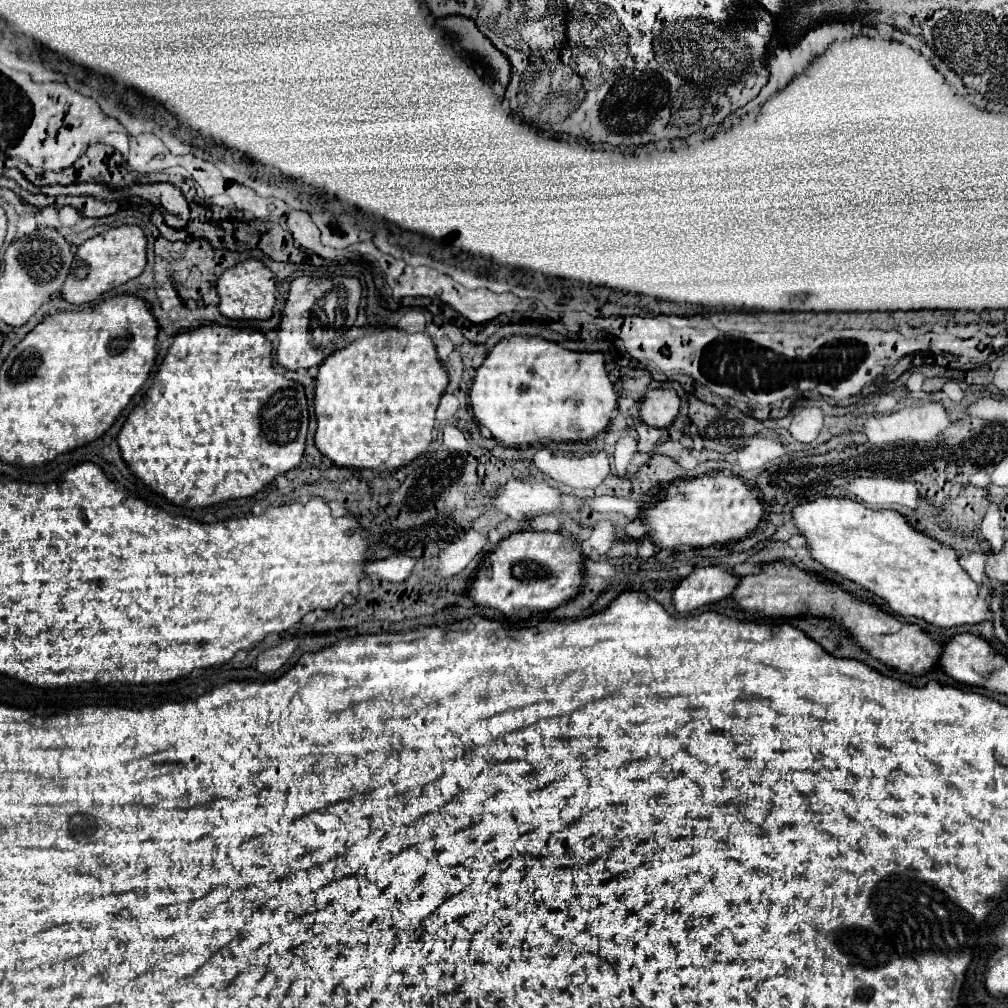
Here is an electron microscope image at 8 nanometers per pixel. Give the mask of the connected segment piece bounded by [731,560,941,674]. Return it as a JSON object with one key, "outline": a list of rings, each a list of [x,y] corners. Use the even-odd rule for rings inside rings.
{"outline":[[[773,560],[761,564],[759,574],[749,574],[739,580],[733,590],[731,600],[741,606],[741,610],[749,614],[763,614],[767,618],[795,618],[803,614],[811,614],[817,618],[825,618],[831,624],[843,628],[855,644],[859,644],[869,656],[875,660],[909,674],[923,674],[935,666],[941,644],[927,636],[919,626],[905,624],[879,610],[877,606],[859,600],[851,592],[845,592],[841,586],[821,580],[817,574],[797,568],[785,560]]]}

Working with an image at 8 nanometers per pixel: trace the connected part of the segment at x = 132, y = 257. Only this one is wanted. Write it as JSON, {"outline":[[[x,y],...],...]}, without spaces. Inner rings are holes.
{"outline":[[[139,226],[109,228],[79,246],[61,294],[71,304],[89,304],[111,288],[139,276],[147,264],[147,238]]]}

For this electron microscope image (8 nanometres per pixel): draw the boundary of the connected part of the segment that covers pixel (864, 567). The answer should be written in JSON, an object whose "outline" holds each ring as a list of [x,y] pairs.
{"outline":[[[817,498],[813,502],[795,506],[791,510],[791,522],[807,540],[805,546],[811,558],[821,562],[825,568],[837,572],[839,576],[853,580],[861,588],[881,596],[895,614],[921,618],[941,628],[977,624],[987,620],[989,608],[985,600],[979,598],[979,584],[973,582],[969,574],[959,566],[955,550],[913,528],[911,522],[897,510],[875,512],[849,498]]]}

